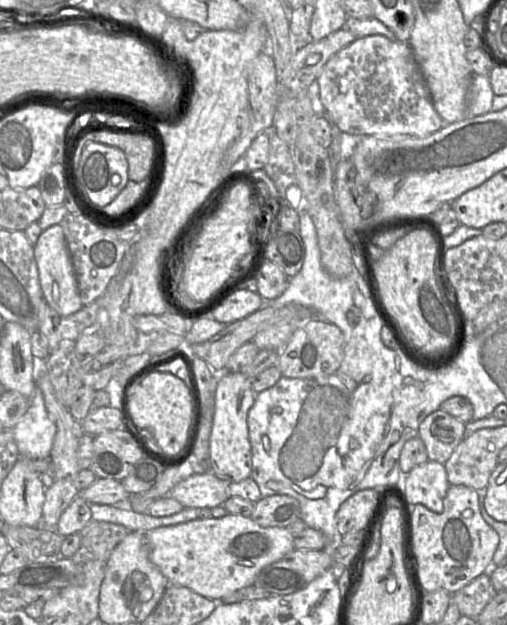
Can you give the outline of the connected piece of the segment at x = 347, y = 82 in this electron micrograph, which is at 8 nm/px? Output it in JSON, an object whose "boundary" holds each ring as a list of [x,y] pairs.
{"boundary":[[[383,35],[357,37],[328,60],[317,82],[325,114],[342,132],[358,136],[388,134],[426,137],[445,125],[433,106],[430,91],[408,42],[393,41]]]}

